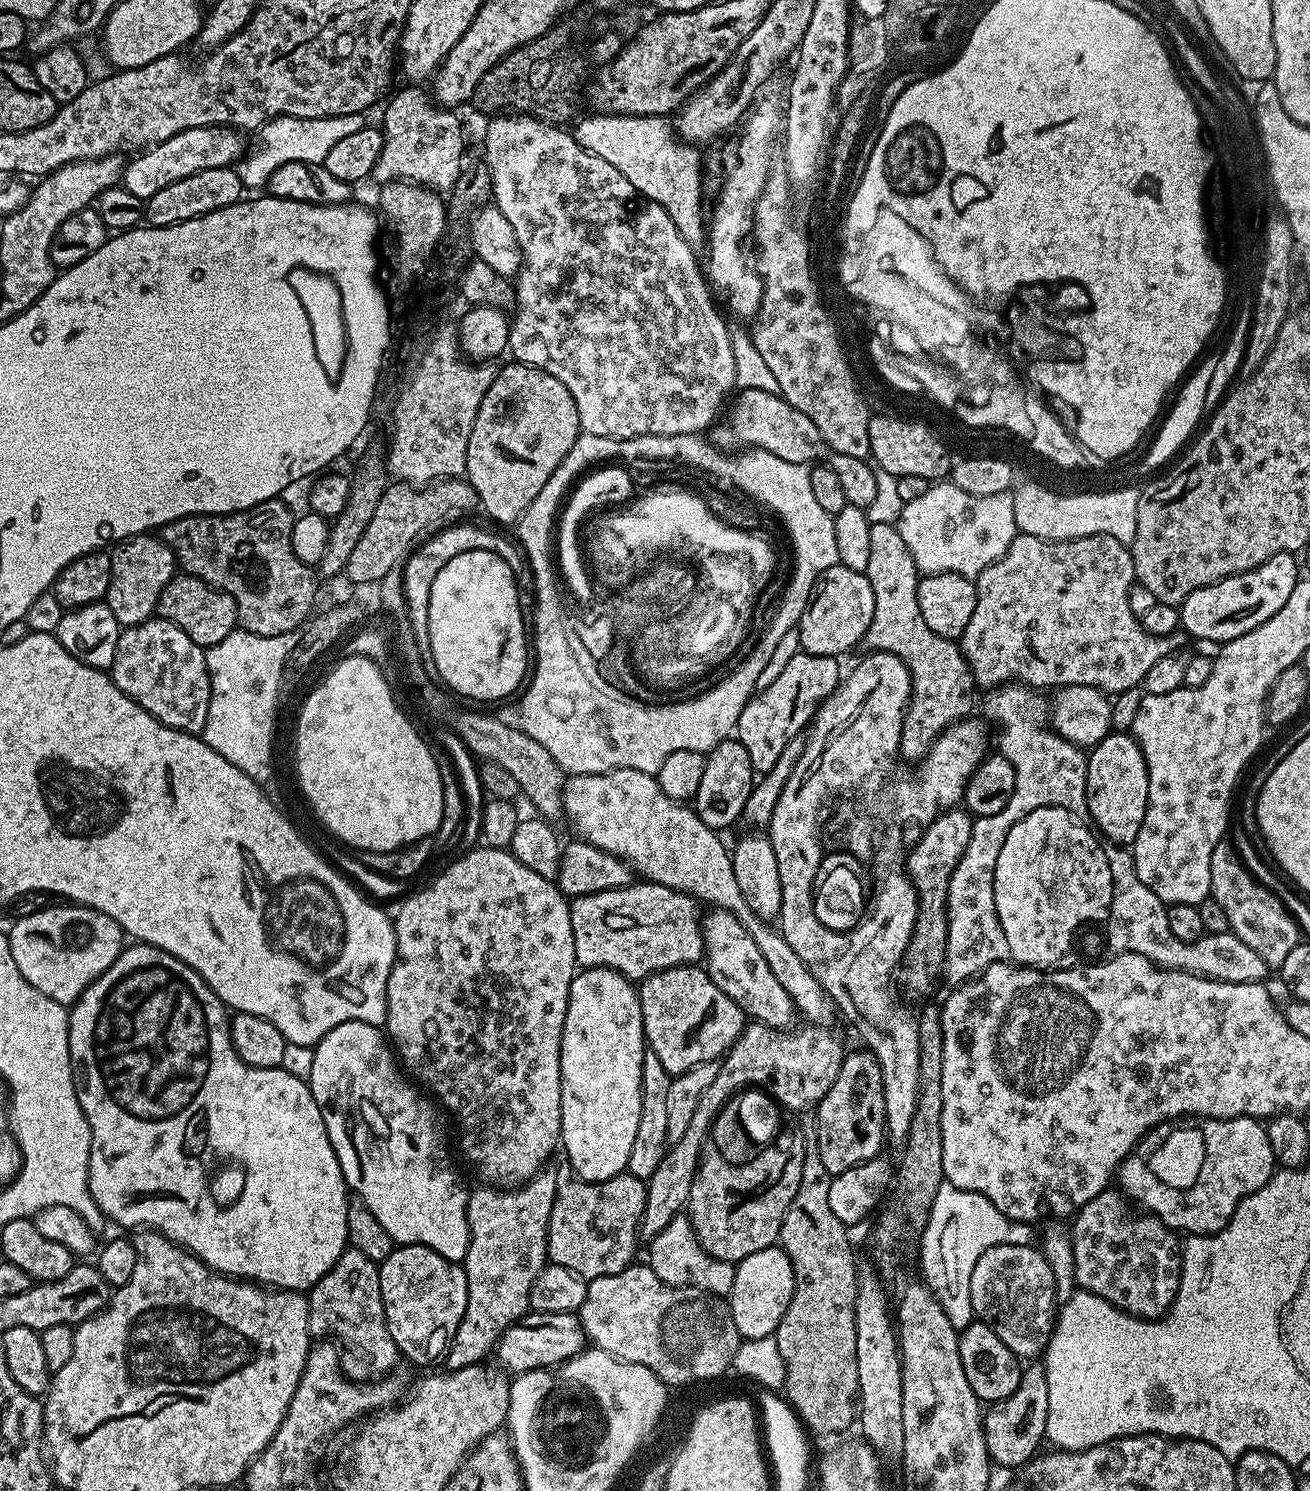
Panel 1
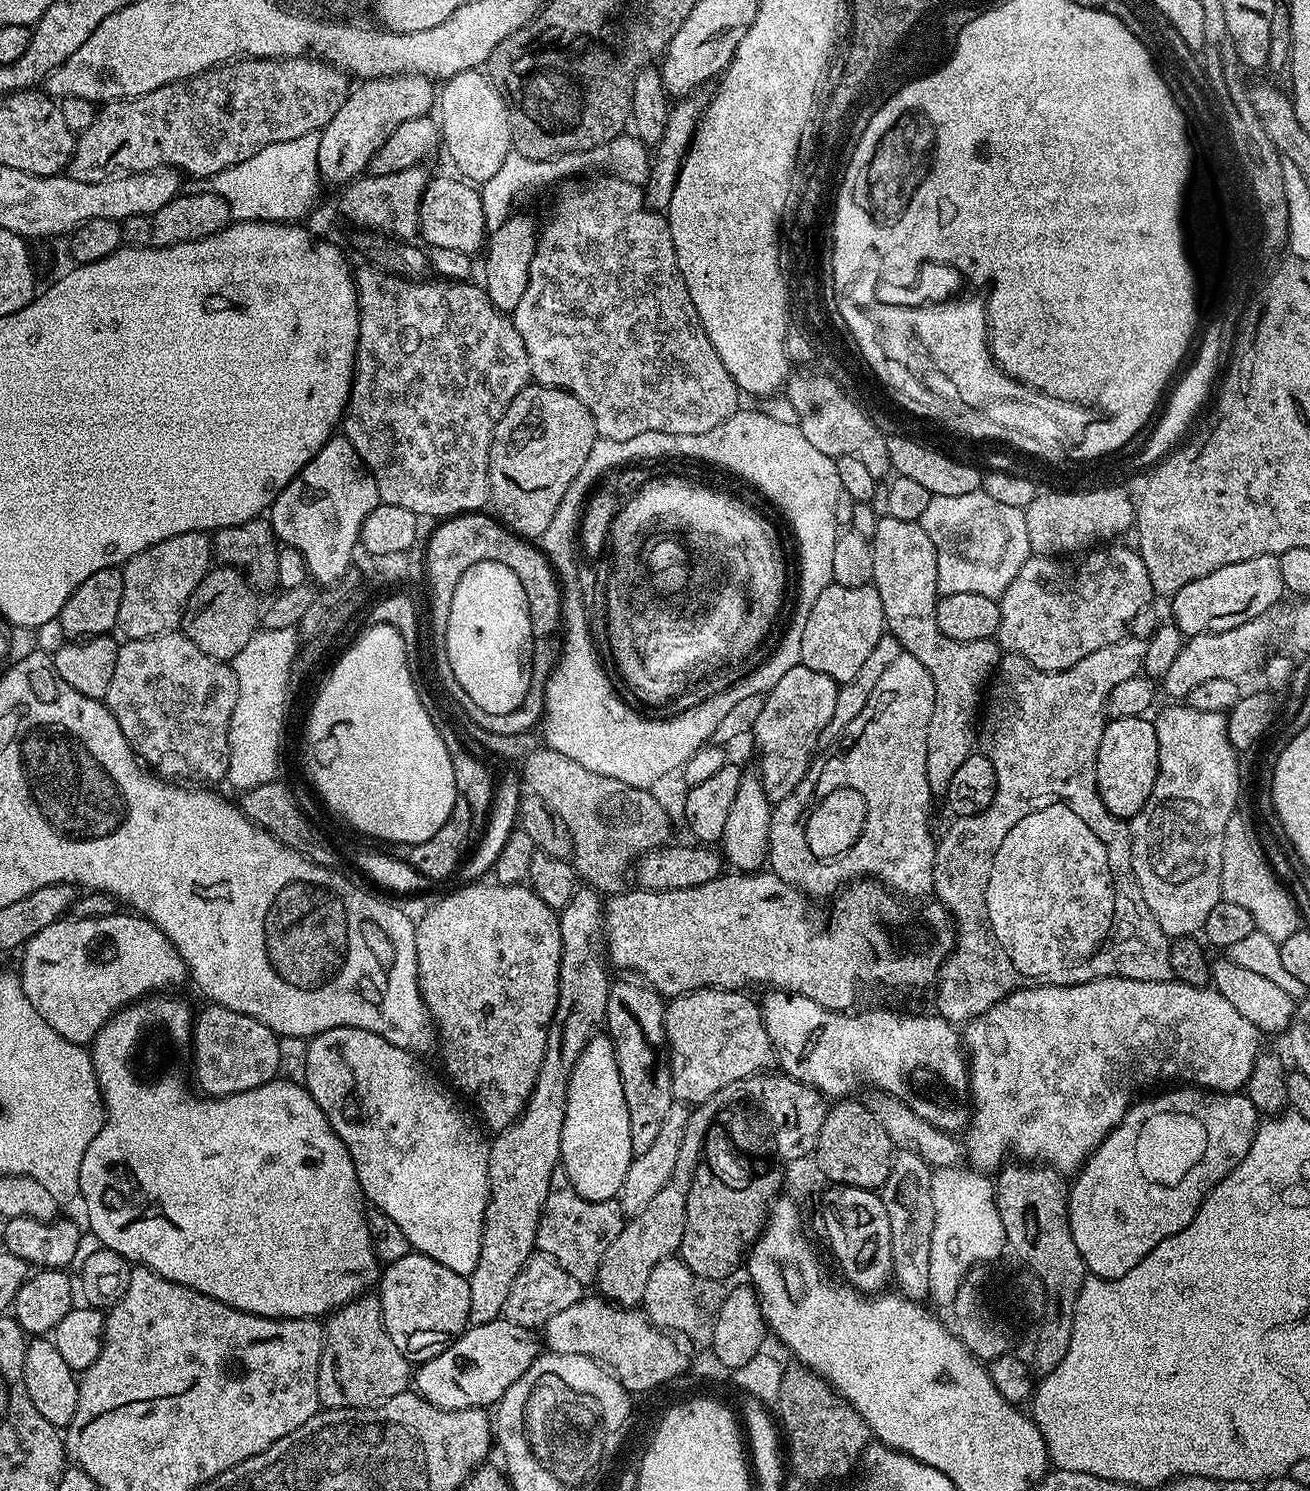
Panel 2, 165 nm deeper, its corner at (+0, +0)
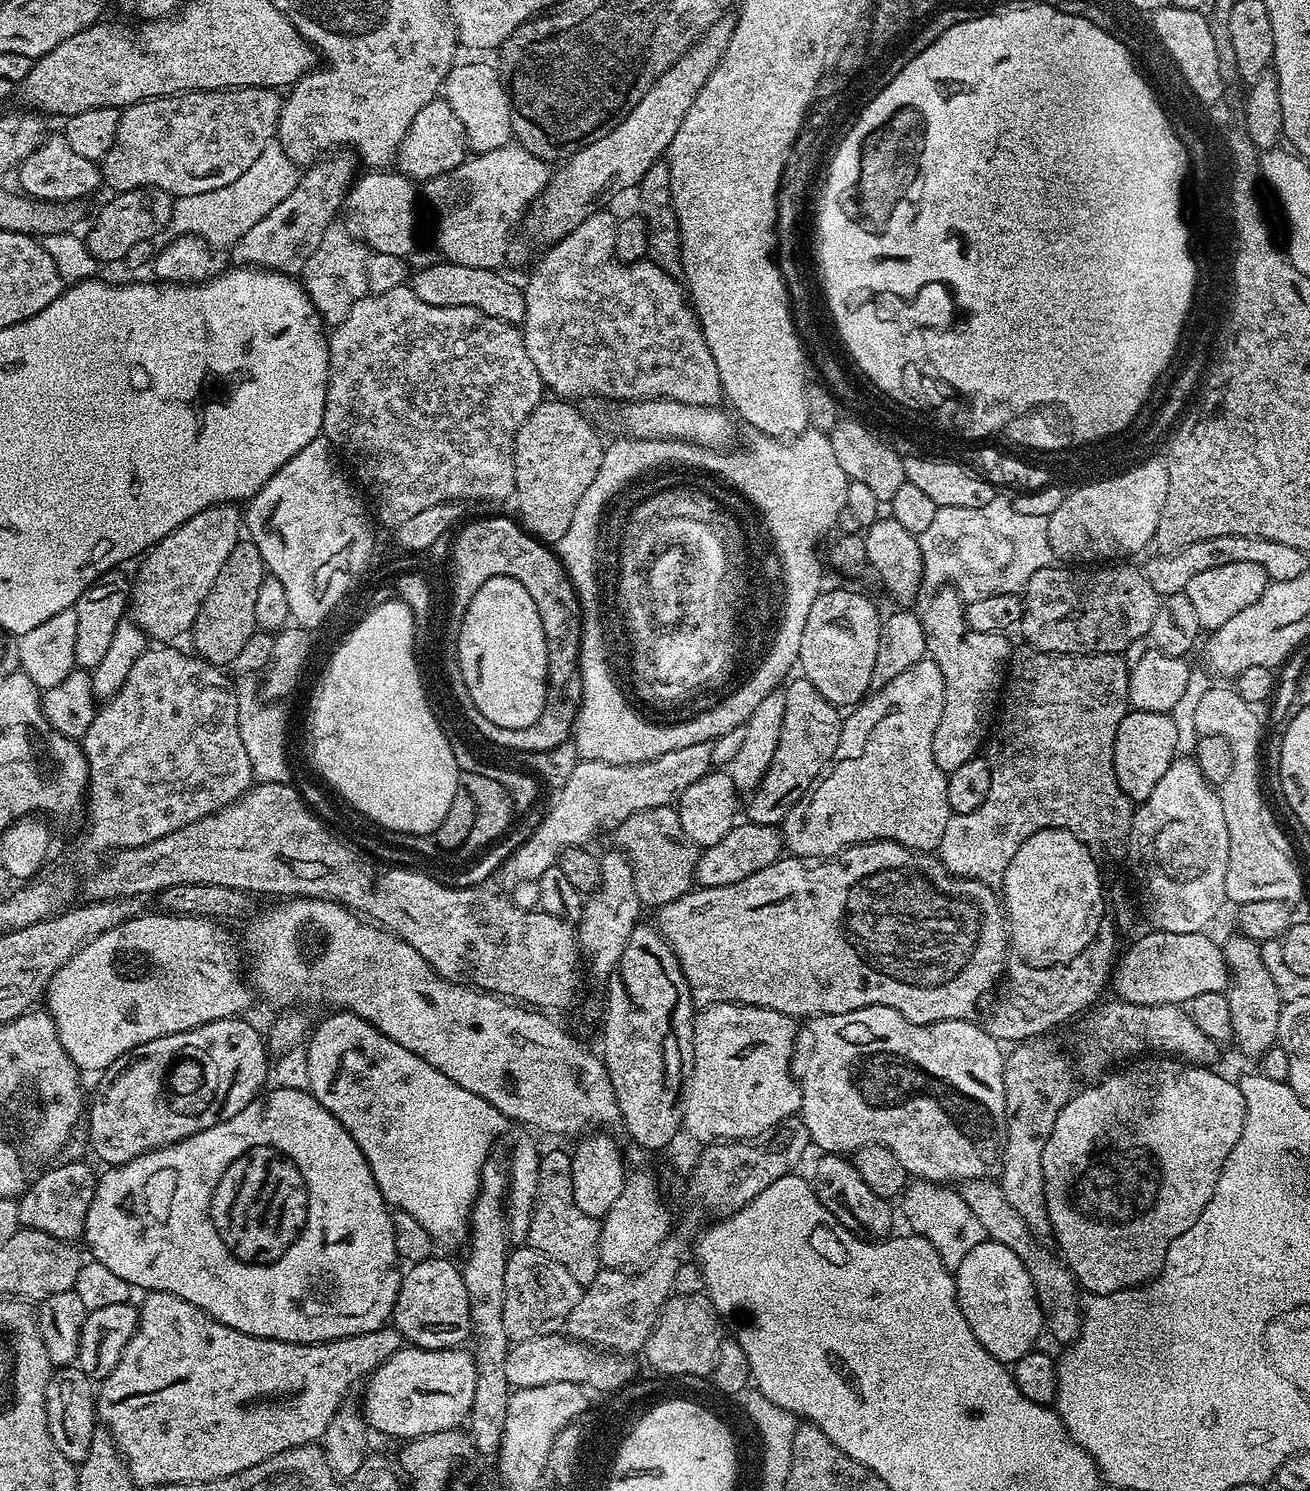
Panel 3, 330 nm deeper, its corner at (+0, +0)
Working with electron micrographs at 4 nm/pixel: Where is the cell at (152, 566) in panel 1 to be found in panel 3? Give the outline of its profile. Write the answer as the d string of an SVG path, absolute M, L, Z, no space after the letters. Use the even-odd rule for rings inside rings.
M211 504L206 510L194 514L182 526L178 526L166 538L162 538L139 561L140 569L136 577L130 580L130 619L144 631L144 635L152 642L172 642L175 636L191 633L192 624L198 618L198 610L210 594L210 586L214 586L214 578L218 578L218 570L222 570L226 558L230 558L230 550L242 539L242 512L236 504Z

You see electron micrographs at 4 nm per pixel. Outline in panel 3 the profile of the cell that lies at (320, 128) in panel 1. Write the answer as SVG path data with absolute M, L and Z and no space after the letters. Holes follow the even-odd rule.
M270 143L239 178L230 182L230 186L222 186L222 190L206 190L206 194L175 197L170 220L158 235L159 243L168 244L175 236L201 236L213 249L231 249L254 222L266 218L266 214L294 190L300 178L298 165L282 150L280 143Z

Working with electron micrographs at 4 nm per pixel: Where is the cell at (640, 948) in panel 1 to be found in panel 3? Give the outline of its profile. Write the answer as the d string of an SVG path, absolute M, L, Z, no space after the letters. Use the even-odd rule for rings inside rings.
M870 840L867 844L850 844L844 851L823 860L809 862L791 854L775 860L766 870L742 878L730 886L717 888L693 887L692 891L666 902L655 913L655 927L663 934L664 941L674 950L686 982L690 986L692 1003L697 1009L712 1004L749 1004L759 1008L778 1010L793 1018L833 1016L862 1010L866 1006L890 1006L915 1024L932 1024L943 1020L972 1020L980 999L1005 975L1010 960L1010 928L1002 901L993 889L980 880L967 880L948 872L939 855L915 852L892 840Z

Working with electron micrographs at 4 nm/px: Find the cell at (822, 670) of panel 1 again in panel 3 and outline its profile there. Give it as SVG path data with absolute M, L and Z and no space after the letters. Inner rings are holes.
M803 678L789 679L783 689L786 698L786 718L782 718L782 738L778 738L778 750L774 750L774 762L761 778L756 791L747 797L747 819L754 824L779 825L786 814L810 790L820 773L832 761L834 750L838 750L841 709L826 702L810 681Z

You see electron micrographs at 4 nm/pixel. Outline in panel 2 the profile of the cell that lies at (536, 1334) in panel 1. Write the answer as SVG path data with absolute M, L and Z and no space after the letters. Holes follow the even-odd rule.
M503 1318L472 1324L442 1354L415 1369L414 1388L422 1399L442 1410L487 1409L499 1404L504 1391L522 1378L541 1352L537 1333L526 1326L514 1326Z

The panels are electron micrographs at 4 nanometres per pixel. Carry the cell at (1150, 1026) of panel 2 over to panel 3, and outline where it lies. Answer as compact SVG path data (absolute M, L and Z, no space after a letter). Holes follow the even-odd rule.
M1115 998L1109 1000L1109 1004L1101 1003L1087 1013L1088 1021L1084 1024L1084 1049L1080 1052L1080 1060L1086 1067L1103 1073L1103 1068L1115 1060L1128 1062L1139 1057L1144 1047L1148 1047L1152 1051L1149 1053L1152 1054L1181 1056L1184 1062L1192 1066L1215 1065L1218 1051L1216 1041L1202 1034L1200 1027L1183 1007L1174 1004L1142 1006Z

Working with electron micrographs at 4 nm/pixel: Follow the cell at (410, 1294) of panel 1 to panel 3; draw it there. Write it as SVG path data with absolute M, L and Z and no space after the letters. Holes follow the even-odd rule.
M440 1254L411 1265L400 1277L400 1289L390 1324L414 1348L438 1350L463 1345L472 1335L470 1298L466 1294L463 1271L457 1265L455 1268L450 1261L443 1260Z

